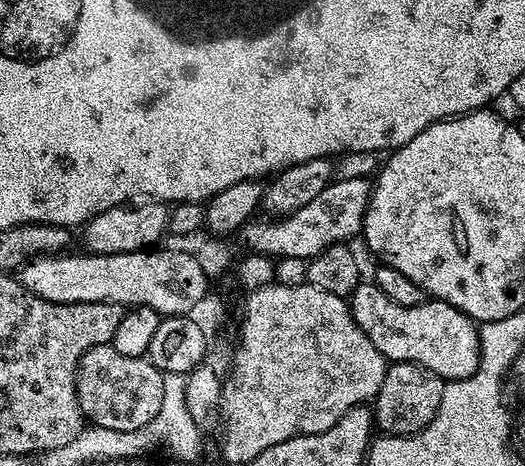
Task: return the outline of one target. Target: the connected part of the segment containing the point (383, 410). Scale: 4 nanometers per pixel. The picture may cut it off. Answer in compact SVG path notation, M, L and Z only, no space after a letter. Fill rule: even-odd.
M394 362L384 373L382 388L378 388L371 407L374 426L384 434L397 434L403 438L409 434L416 434L434 420L438 412L438 404L442 404L442 392L445 379L438 377L434 372L422 368L413 362Z

